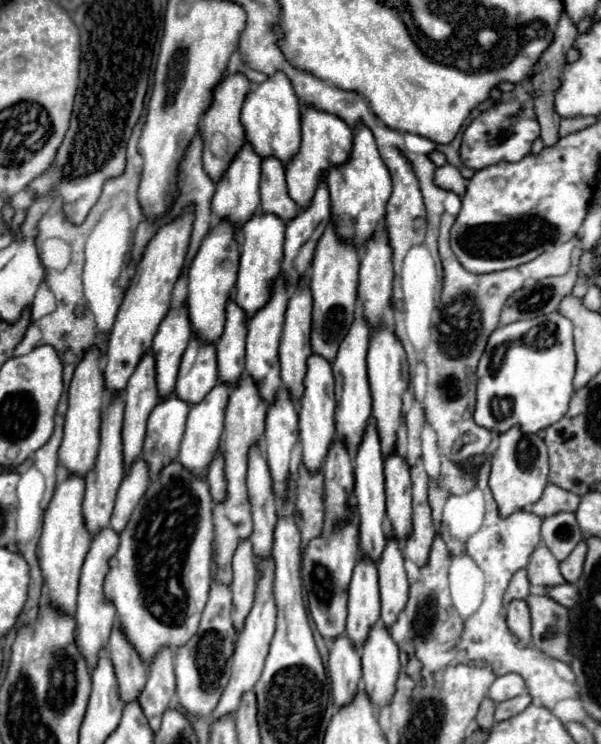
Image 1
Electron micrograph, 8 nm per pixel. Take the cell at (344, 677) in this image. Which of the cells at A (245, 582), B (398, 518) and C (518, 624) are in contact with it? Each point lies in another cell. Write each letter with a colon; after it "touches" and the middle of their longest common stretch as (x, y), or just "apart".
A: apart
B: apart
C: apart

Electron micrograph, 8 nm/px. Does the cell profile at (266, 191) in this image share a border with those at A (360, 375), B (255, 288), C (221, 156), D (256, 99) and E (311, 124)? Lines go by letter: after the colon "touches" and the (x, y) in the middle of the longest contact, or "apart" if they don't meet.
A: apart
B: touches (273, 213)
C: apart
D: touches (276, 157)
E: touches (287, 189)

